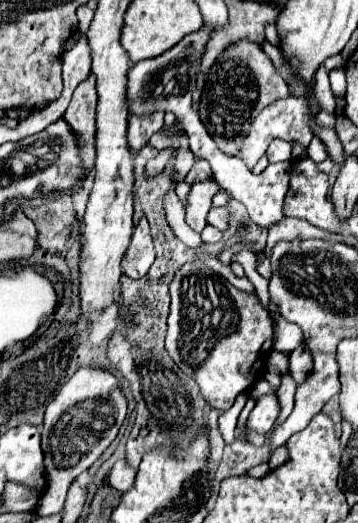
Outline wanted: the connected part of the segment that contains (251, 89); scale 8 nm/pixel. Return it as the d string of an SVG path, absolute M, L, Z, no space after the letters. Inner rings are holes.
M241 39L237 43L231 43L211 65L205 89L201 93L199 119L213 141L217 141L217 147L223 153L235 157L241 145L241 137L245 137L249 129L249 121L257 113L261 113L265 105L287 95L289 85L281 75L277 75L271 59L263 53L263 49L249 39Z

